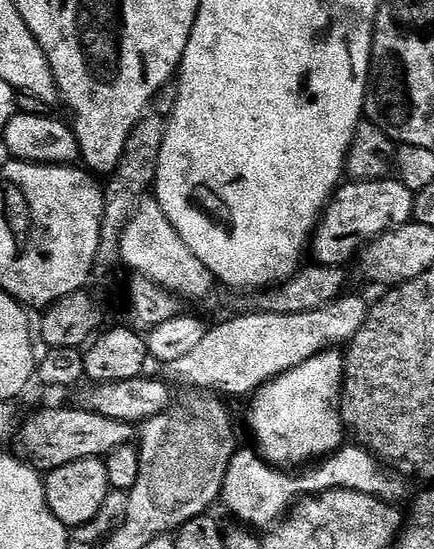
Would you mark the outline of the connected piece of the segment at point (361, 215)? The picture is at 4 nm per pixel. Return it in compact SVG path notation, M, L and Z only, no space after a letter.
M398 178L385 180L357 180L344 183L335 189L323 219L315 227L309 245L314 263L343 266L351 255L367 247L381 234L392 232L413 220L415 193L409 191Z

